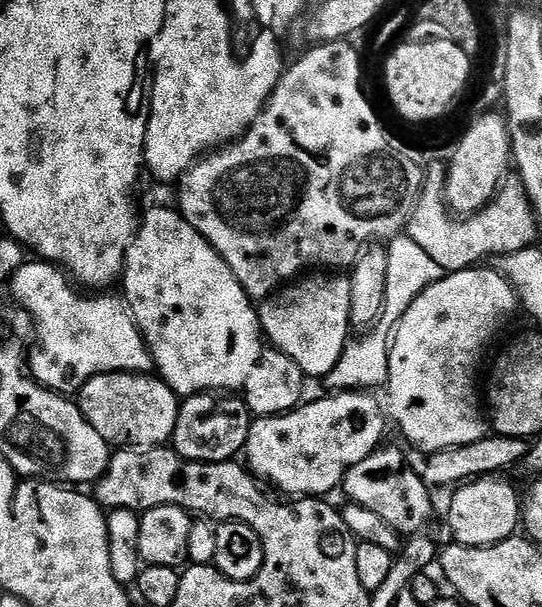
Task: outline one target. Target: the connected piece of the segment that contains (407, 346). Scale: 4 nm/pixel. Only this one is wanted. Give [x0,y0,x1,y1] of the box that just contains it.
[385,267,520,454]

